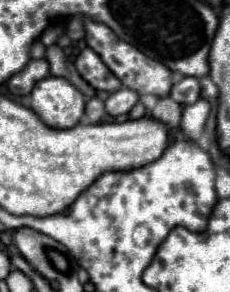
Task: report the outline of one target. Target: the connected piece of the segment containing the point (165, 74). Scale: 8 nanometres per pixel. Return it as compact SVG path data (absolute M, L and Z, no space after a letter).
M85 20L85 32L87 32L85 34L87 46L93 48L101 56L101 60L109 66L109 70L121 80L121 84L125 88L137 90L137 94L141 94L141 96L143 94L151 94L151 96L159 96L159 98L169 96L171 86L173 86L173 72L165 64L141 54L141 50L137 50L135 46L129 46L127 42L121 42L121 38L117 38L113 34L113 30L109 30L101 22Z

